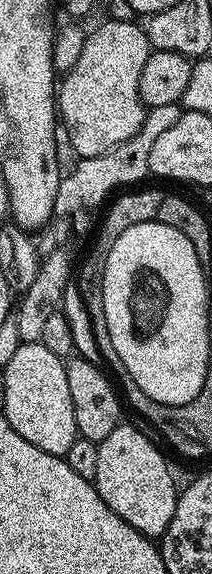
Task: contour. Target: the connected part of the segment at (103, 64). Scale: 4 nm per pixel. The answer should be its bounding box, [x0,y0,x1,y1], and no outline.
[57,21,153,159]

